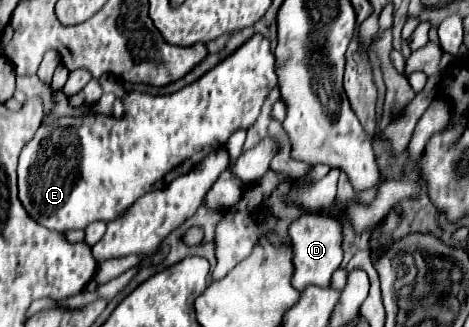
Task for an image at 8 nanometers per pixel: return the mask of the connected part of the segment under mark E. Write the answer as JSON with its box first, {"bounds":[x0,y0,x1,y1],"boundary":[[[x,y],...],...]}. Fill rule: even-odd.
{"bounds":[19,34,277,232],"boundary":[[[253,34],[199,80],[173,94],[151,94],[147,90],[125,92],[123,118],[89,114],[79,118],[49,120],[37,128],[35,136],[25,144],[19,156],[19,200],[35,222],[55,232],[85,228],[95,220],[111,222],[145,192],[169,184],[175,168],[179,168],[185,160],[197,164],[211,150],[221,148],[233,132],[253,126],[265,98],[277,84],[277,56],[271,42],[263,34]]]}

